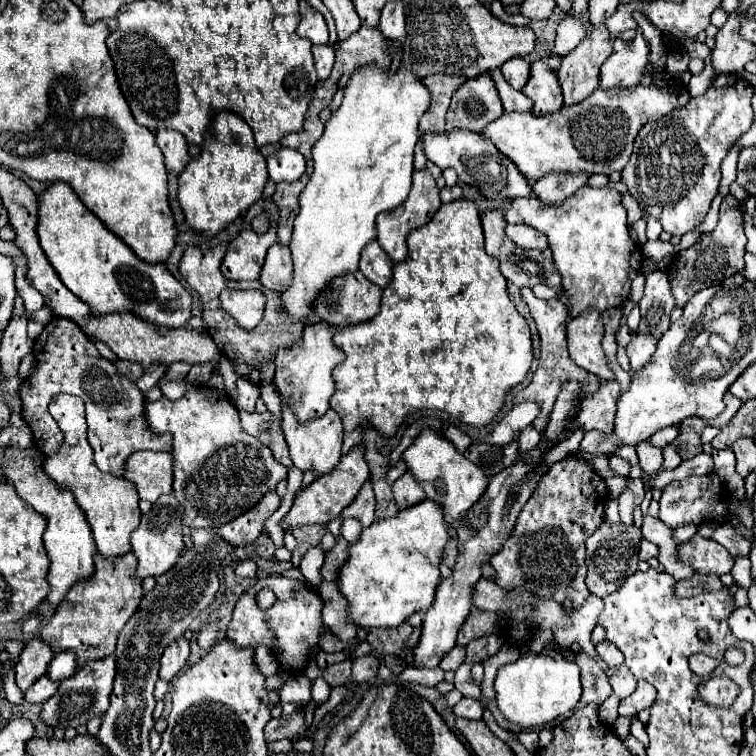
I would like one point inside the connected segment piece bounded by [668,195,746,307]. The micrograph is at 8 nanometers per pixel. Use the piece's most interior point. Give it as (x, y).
(718, 255)

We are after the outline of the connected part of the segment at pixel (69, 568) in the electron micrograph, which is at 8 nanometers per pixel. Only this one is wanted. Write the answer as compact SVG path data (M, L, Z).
M6 447L4 461L2 461L2 473L8 477L8 481L14 485L16 493L30 503L40 515L46 517L46 531L44 531L44 545L50 557L50 571L48 571L48 583L50 583L50 595L48 601L52 605L60 605L62 597L68 593L68 589L82 579L88 579L94 573L94 553L96 543L92 539L88 521L84 519L84 511L80 511L78 503L74 501L72 491L58 487L52 483L52 479L44 473L42 465L36 463L36 457L40 457L40 451L36 447L18 449L18 447Z

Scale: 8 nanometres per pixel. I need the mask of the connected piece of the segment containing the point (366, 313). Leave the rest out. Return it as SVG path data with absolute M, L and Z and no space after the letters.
M360 271L356 273L346 273L340 275L338 279L334 277L328 287L314 299L314 311L316 315L320 315L320 319L336 325L336 327L348 327L354 323L362 323L372 319L378 311L380 311L380 297L382 297L382 289L378 285L374 285L372 281L368 281Z

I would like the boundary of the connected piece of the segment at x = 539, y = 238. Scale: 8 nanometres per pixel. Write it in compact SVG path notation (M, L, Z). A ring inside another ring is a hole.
M506 225L506 233L508 237L522 249L538 249L544 251L548 247L548 239L544 233L532 229L530 225Z

